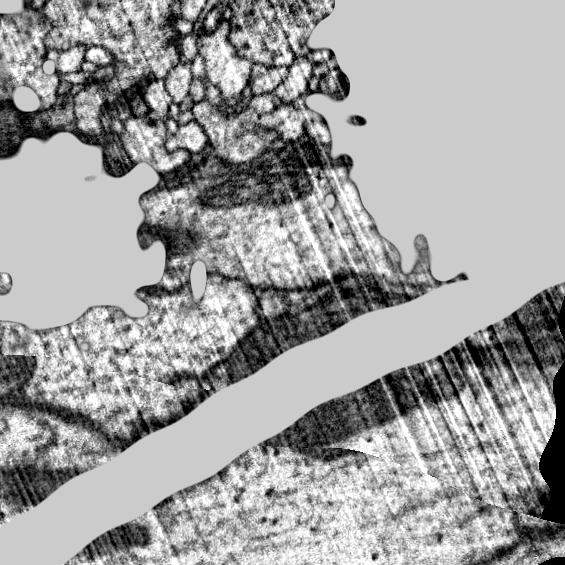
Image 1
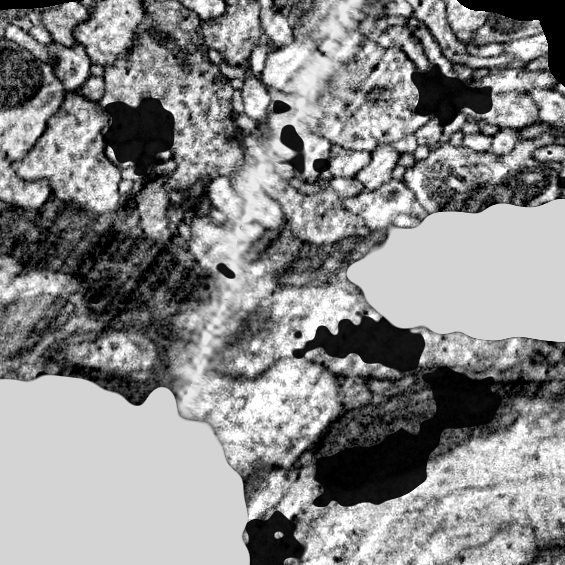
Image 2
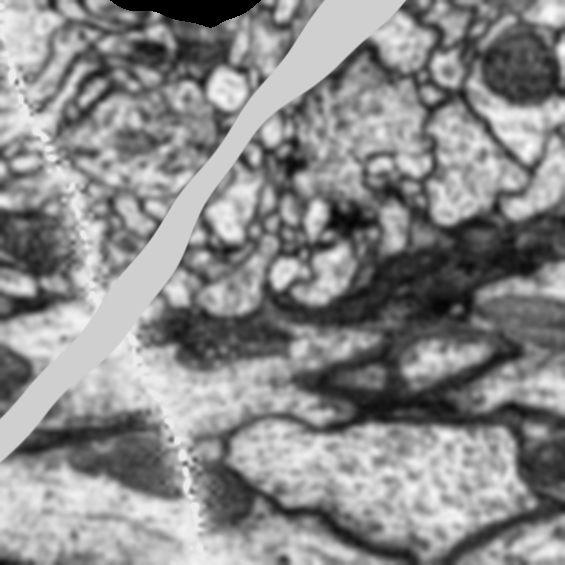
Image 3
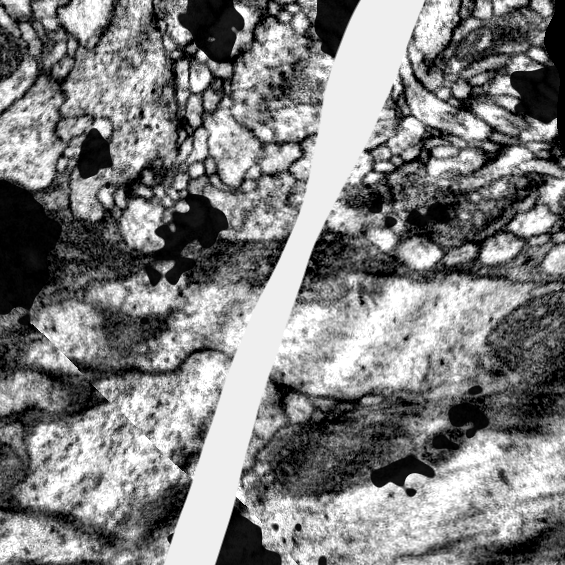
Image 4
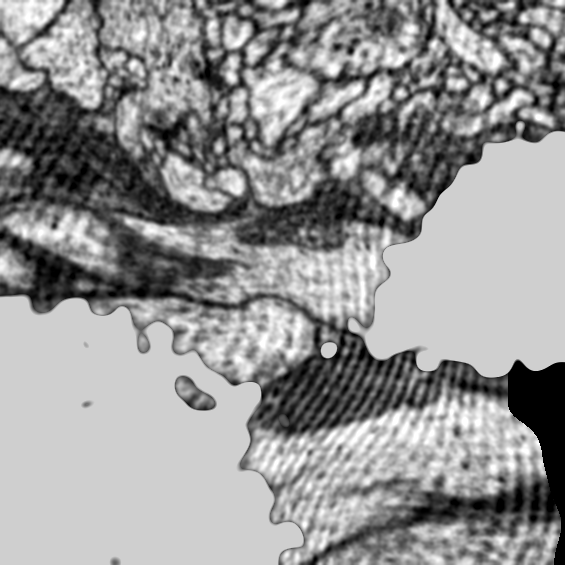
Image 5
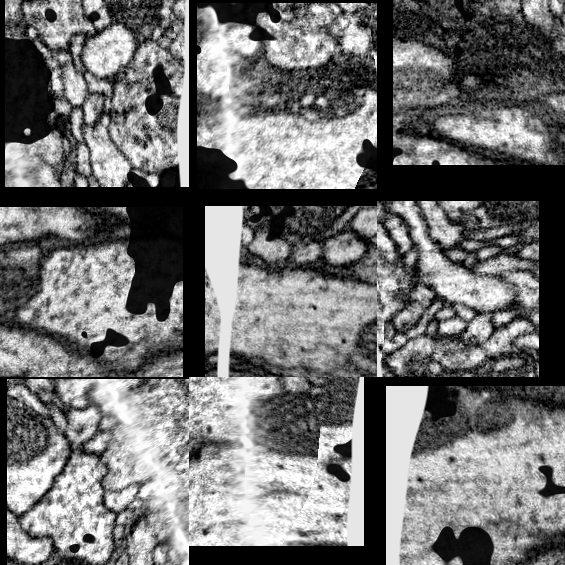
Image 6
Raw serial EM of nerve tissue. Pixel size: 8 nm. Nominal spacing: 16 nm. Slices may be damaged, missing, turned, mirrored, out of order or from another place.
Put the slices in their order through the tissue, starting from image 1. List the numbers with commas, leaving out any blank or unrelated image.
1, 2, 3, 6, 5, 4

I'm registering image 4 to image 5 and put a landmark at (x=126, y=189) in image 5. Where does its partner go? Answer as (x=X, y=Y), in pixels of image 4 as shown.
(x=91, y=258)

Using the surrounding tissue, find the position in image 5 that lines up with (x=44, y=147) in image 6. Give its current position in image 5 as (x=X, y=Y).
(x=192, y=94)

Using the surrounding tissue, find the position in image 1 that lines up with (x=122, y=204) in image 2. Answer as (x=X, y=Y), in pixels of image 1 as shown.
(x=58, y=105)

